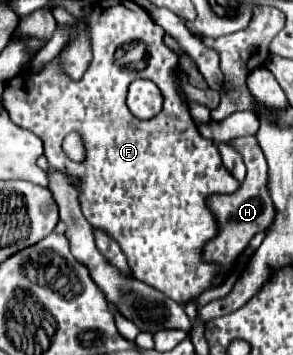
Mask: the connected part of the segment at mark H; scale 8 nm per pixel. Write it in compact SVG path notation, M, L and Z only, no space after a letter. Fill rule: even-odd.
M255 137L233 139L233 141L229 141L229 145L233 145L239 153L243 153L243 161L247 165L247 175L245 175L245 181L239 187L239 191L235 191L233 195L207 199L207 205L211 207L211 211L217 217L217 223L219 223L219 235L205 245L205 259L223 265L223 273L217 277L217 283L221 283L223 277L227 275L227 271L233 269L233 265L243 255L251 237L259 231L265 231L275 217L275 205L273 205L269 189L267 189L267 181L269 181L267 161L263 157L263 151L259 149L257 139Z

